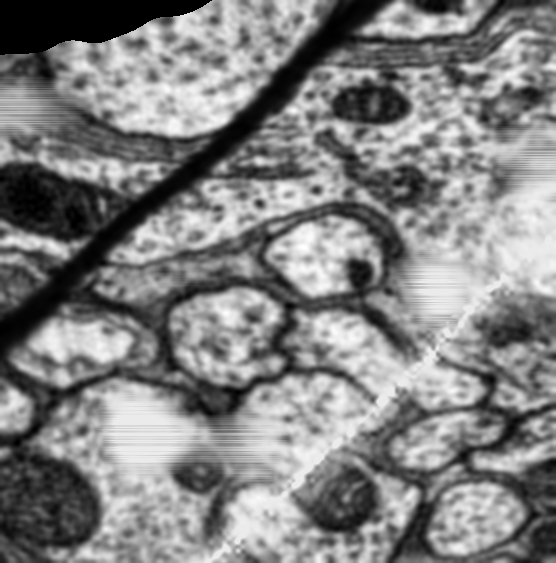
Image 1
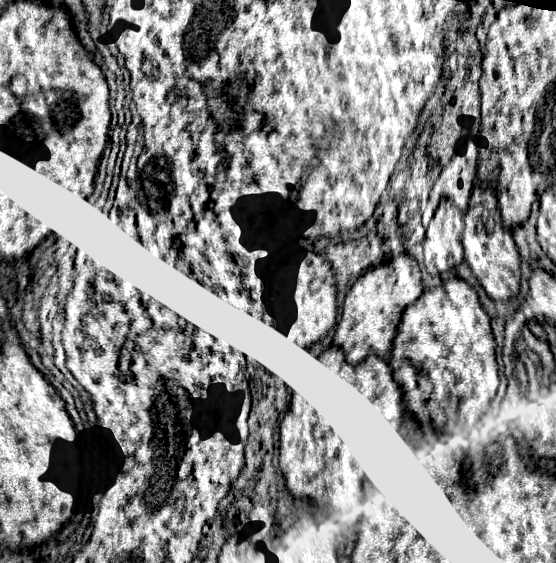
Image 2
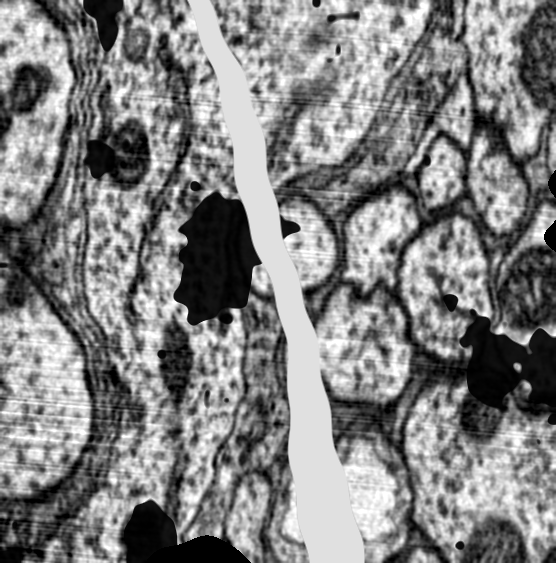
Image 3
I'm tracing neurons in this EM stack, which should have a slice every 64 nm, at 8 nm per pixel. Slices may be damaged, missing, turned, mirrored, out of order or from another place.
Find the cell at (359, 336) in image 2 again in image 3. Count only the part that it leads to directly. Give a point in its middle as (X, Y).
(375, 236)

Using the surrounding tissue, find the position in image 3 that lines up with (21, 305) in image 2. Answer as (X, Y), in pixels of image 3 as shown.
(39, 261)

